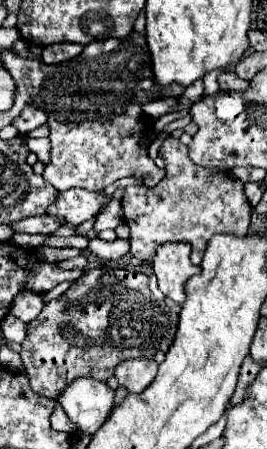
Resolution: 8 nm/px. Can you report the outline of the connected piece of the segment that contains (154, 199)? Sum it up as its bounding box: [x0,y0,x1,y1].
[121,136,251,262]

